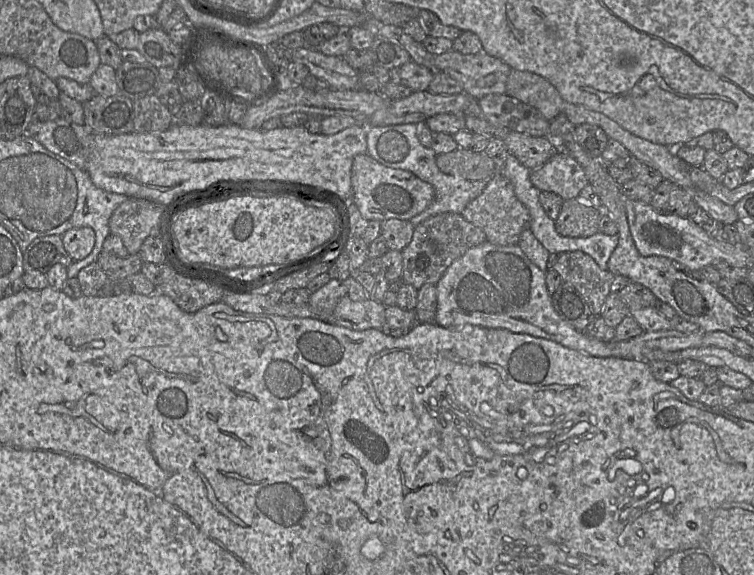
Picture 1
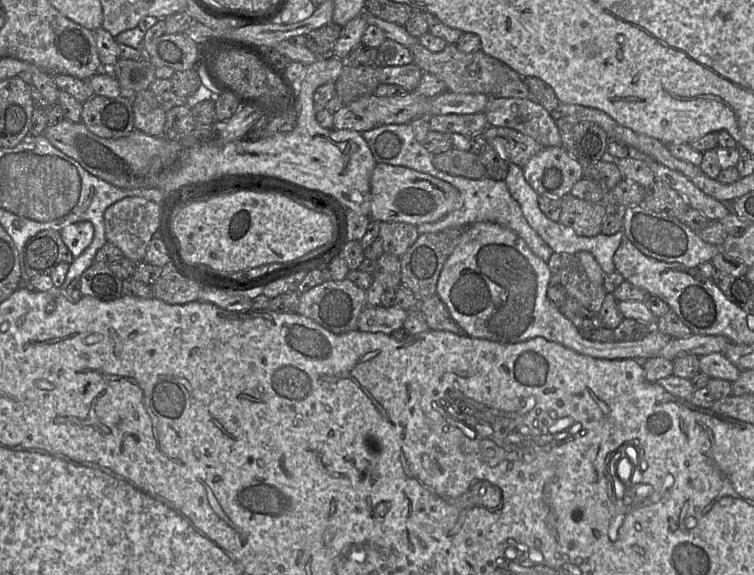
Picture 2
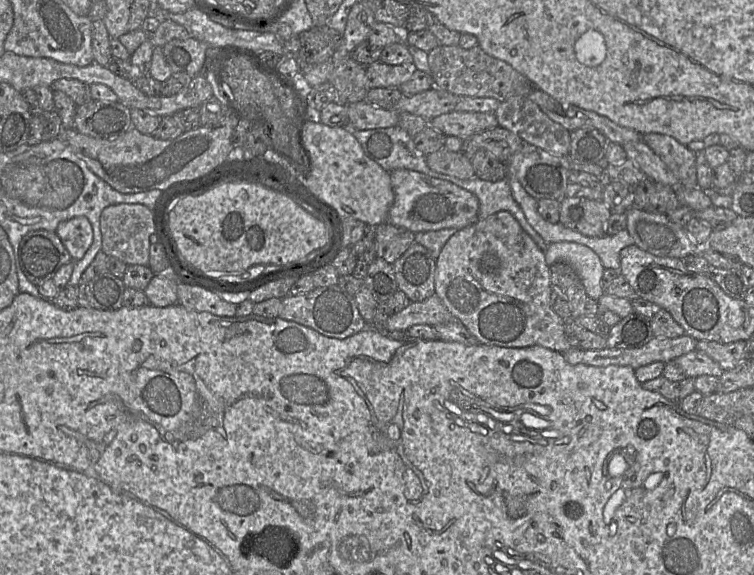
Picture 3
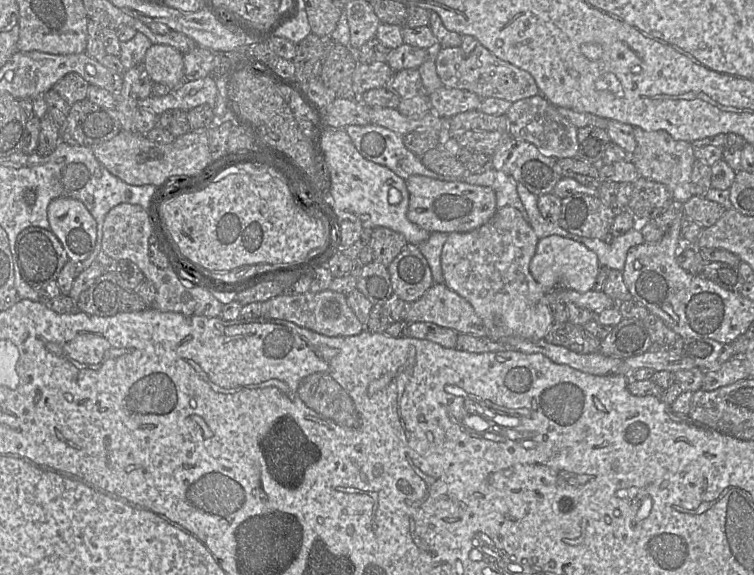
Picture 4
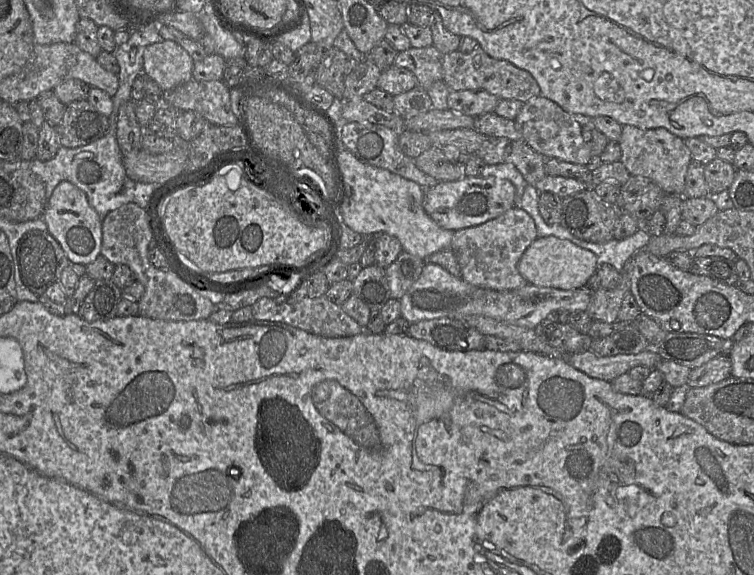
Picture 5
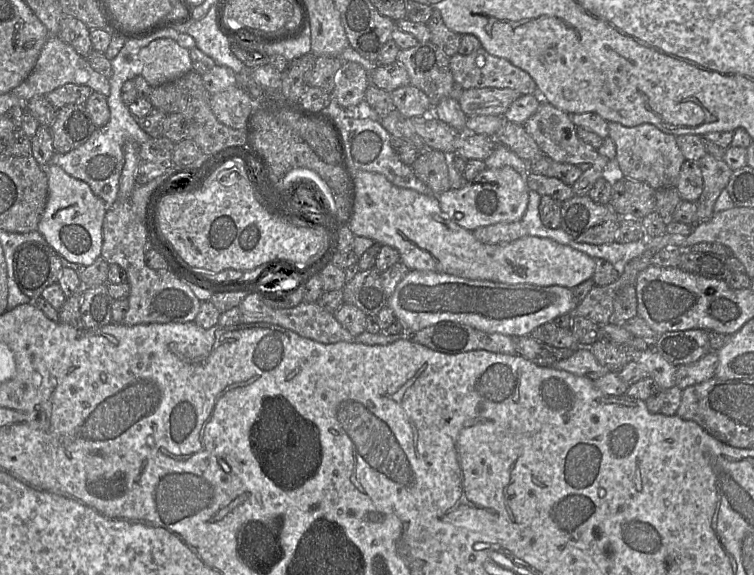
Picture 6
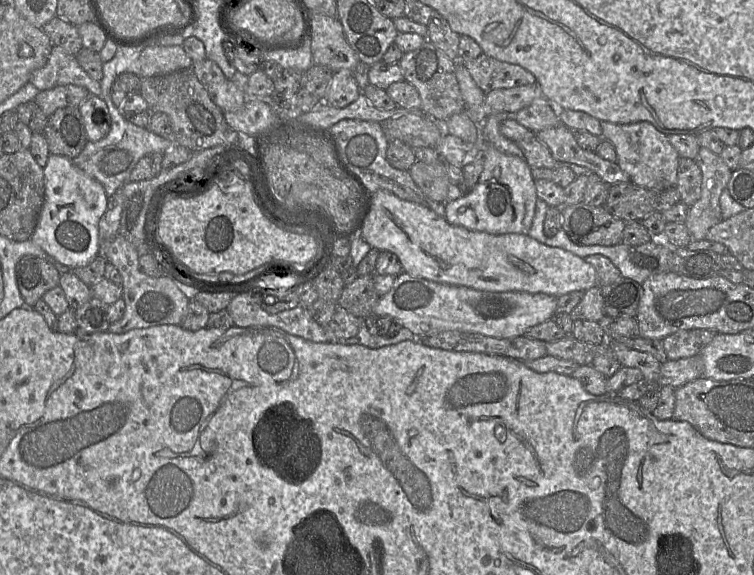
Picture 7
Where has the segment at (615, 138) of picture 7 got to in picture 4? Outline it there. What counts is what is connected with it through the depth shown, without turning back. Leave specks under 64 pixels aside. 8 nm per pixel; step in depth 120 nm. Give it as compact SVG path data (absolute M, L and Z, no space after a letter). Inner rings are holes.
M634 127L633 131L637 146L635 151L629 155L629 160L635 165L639 175L664 184L676 205L689 200L693 196L691 173L696 161L692 144L684 140L676 140L664 130L646 131L640 127Z

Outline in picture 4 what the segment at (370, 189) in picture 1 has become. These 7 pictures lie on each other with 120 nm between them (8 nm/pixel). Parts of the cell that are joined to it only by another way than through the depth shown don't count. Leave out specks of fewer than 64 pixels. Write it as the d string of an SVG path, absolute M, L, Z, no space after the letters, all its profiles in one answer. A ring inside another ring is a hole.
M411 175L405 182L409 193L407 218L428 232L469 232L487 222L497 211L496 195L489 187L461 181L440 181L422 175Z

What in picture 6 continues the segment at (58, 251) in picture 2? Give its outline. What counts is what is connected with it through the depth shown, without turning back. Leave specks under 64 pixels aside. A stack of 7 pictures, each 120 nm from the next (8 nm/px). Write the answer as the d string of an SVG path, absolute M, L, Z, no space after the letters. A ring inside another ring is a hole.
M22 244L14 255L14 280L22 293L31 299L42 297L42 292L59 279L61 257L49 244Z

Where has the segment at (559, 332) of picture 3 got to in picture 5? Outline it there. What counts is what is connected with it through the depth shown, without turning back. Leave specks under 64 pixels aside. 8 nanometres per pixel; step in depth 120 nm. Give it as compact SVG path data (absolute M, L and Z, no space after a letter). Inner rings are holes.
M513 207L486 223L455 231L451 240L451 249L459 264L461 278L465 282L479 288L511 291L528 284L520 275L517 265L526 249L537 238L536 225L531 216L522 208Z

